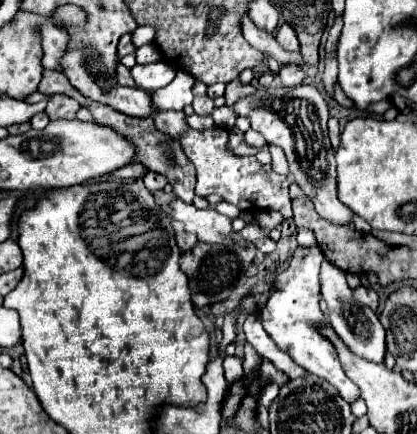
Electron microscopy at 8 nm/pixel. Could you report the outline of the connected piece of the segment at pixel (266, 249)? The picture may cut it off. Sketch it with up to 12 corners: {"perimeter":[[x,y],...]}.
{"perimeter":[[245,225],[241,237],[263,255],[275,251],[275,241],[257,225]]}

